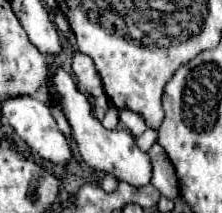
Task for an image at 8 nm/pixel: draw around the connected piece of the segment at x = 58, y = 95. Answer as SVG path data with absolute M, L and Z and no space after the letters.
M63 68L51 70L51 74L45 82L45 90L51 92L53 100L61 106L61 110L71 126L73 140L77 142L79 154L91 168L113 174L117 180L129 182L135 188L147 186L151 182L151 162L149 162L147 152L143 152L137 146L135 136L129 130L107 130L101 126L101 122L93 116L89 96L77 88L77 84L69 72L65 72Z

